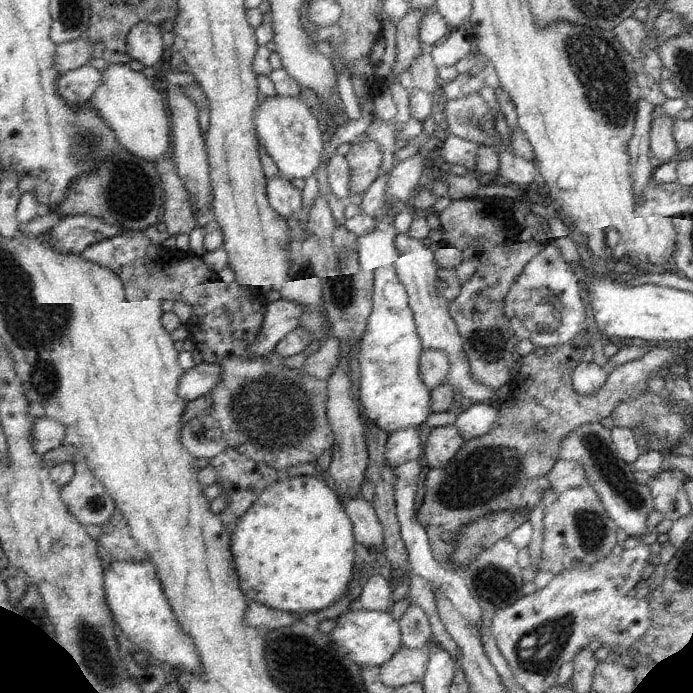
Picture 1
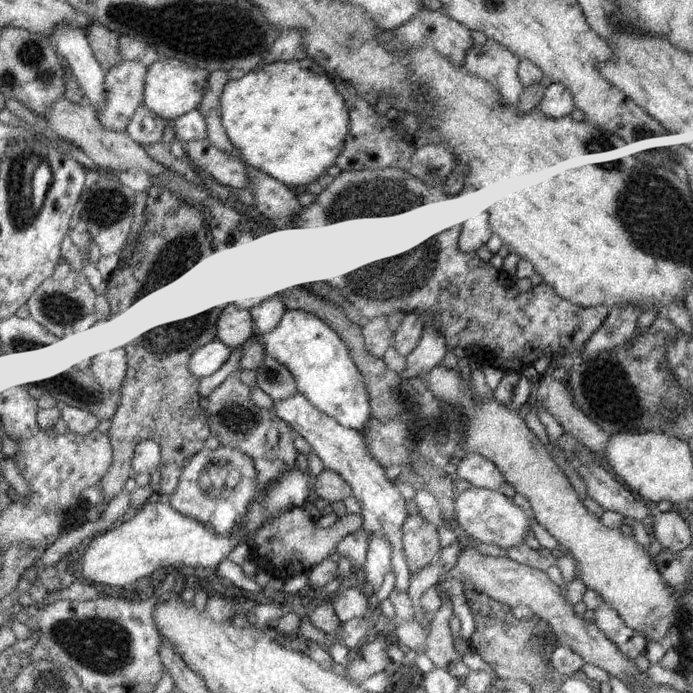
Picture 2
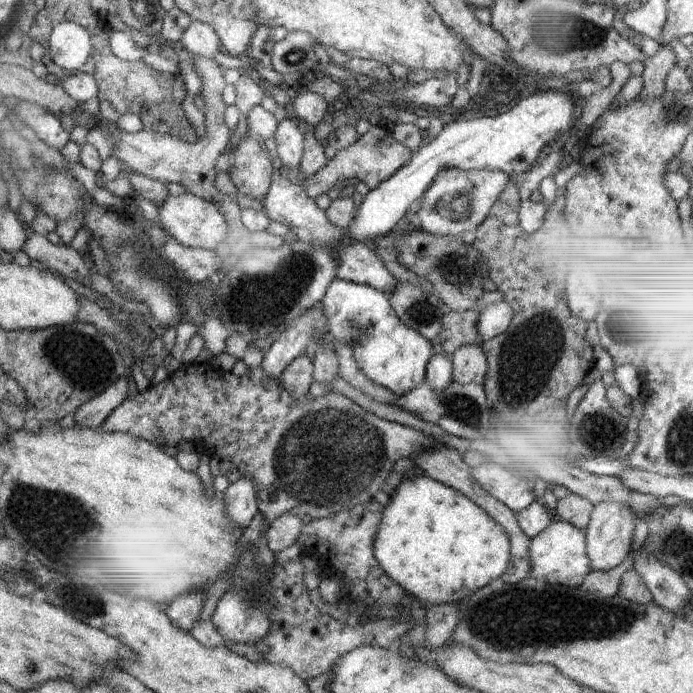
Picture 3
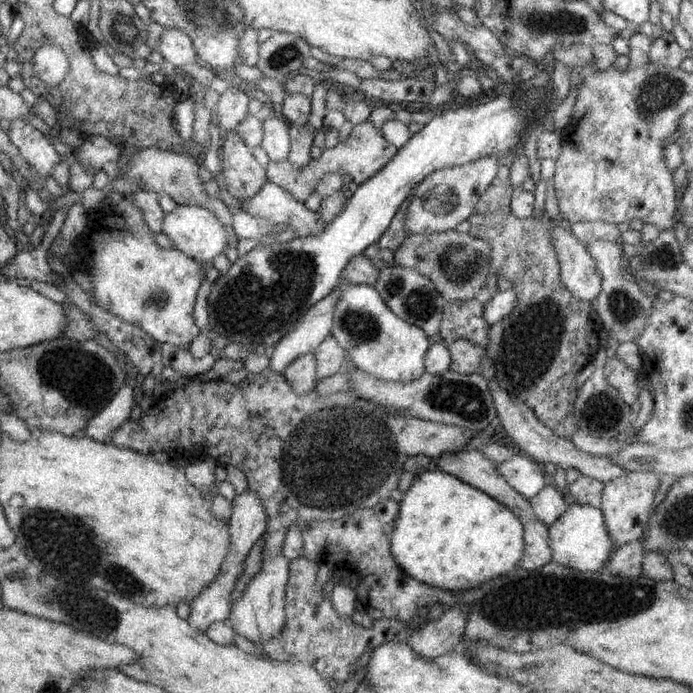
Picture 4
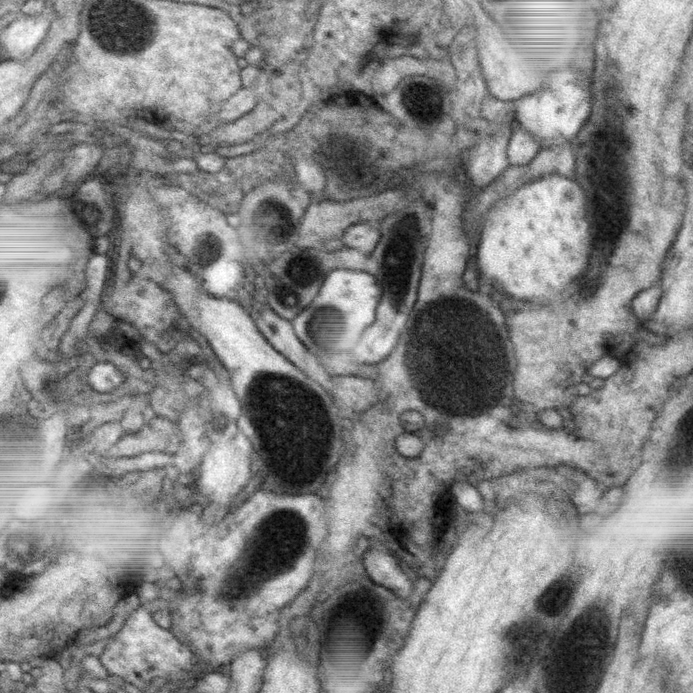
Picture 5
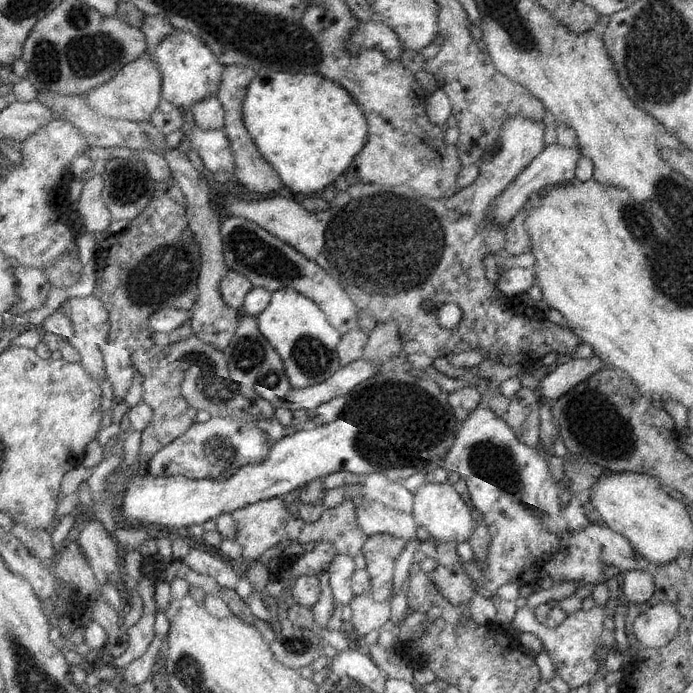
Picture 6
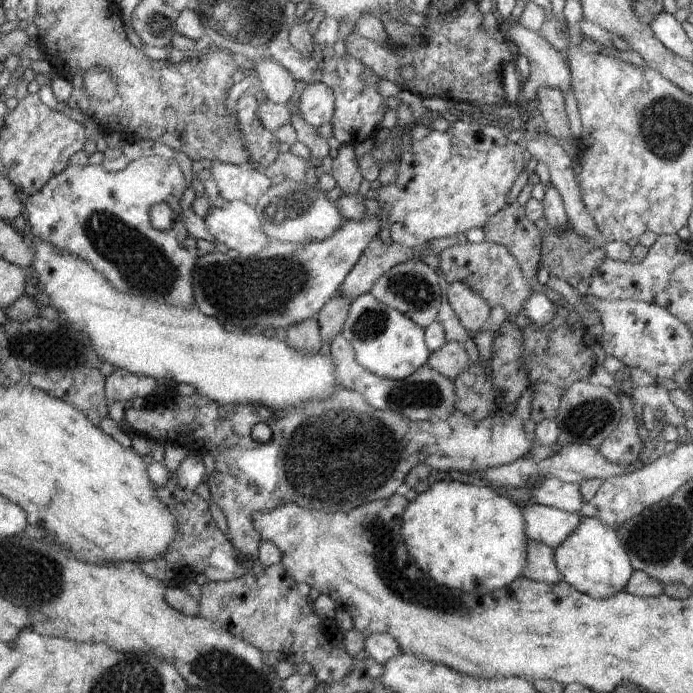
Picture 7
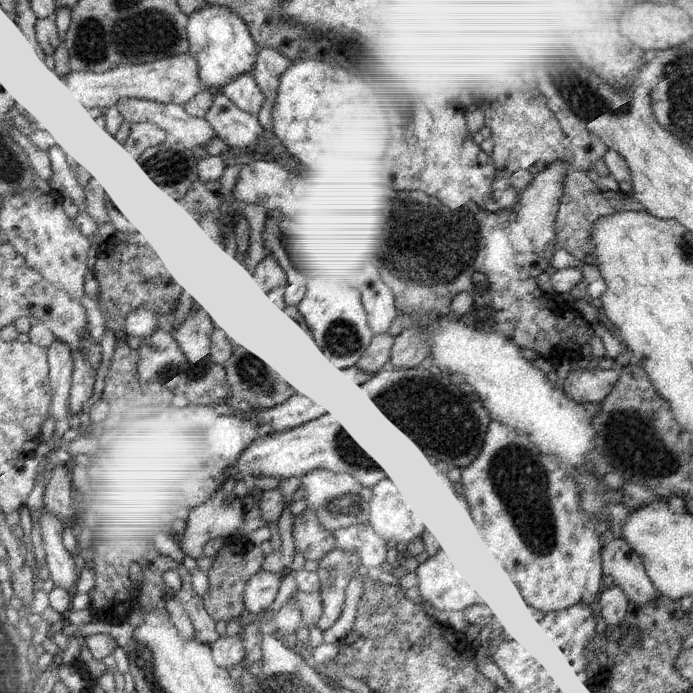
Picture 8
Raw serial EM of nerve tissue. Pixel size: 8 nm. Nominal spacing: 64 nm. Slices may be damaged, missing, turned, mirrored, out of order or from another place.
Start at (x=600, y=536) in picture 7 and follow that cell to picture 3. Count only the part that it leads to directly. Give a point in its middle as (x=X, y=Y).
(x=559, y=557)

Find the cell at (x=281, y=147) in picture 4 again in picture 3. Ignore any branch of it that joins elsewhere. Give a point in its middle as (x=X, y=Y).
(x=290, y=141)

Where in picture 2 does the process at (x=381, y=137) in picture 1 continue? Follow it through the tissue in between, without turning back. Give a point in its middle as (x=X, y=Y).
(x=420, y=580)

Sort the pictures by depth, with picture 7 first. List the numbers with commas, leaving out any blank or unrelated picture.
7, 8, 5, 6, 4, 3, 2, 1

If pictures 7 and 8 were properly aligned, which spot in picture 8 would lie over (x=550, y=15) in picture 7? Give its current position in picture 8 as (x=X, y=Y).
(x=22, y=565)

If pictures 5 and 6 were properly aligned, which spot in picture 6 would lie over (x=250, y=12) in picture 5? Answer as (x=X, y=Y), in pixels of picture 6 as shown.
(x=12, y=330)

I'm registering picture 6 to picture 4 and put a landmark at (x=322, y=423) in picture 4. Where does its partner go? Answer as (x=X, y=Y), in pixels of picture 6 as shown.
(x=387, y=281)

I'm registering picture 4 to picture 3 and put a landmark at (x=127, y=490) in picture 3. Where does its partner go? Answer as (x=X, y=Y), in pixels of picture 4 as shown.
(x=137, y=504)

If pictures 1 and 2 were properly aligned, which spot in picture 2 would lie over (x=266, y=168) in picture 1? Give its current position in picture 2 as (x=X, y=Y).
(x=504, y=484)

